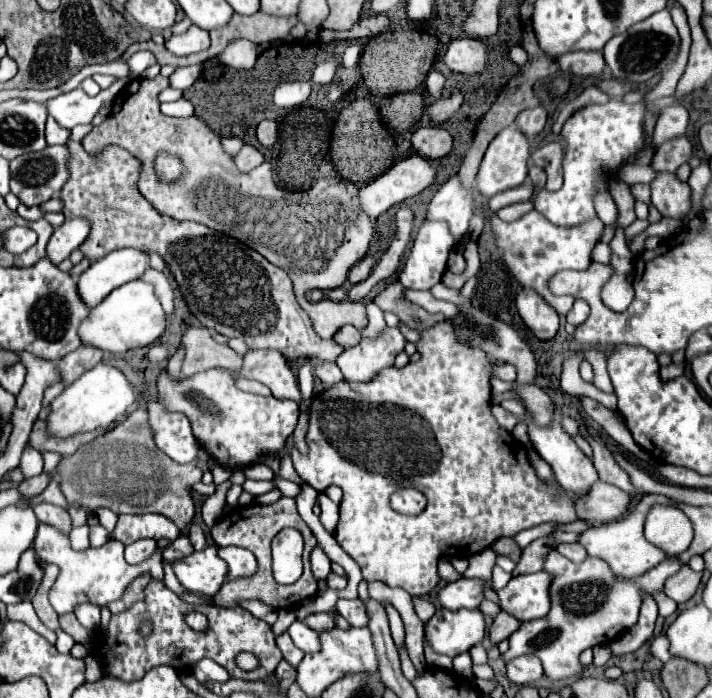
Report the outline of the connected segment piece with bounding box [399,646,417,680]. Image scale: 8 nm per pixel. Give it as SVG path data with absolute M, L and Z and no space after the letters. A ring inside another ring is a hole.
M401 646L401 648L399 648L399 654L401 654L401 668L403 668L403 674L405 674L405 678L407 678L407 680L413 680L413 678L417 676L417 670L415 670L413 662L409 660L407 648L405 648L405 646Z

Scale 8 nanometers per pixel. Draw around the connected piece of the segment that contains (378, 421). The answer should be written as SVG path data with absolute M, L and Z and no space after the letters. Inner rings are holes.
M449 320L423 330L421 336L425 336L425 352L419 362L409 362L403 368L385 368L371 382L341 380L311 398L305 434L309 452L301 454L295 444L291 448L293 466L303 482L317 492L333 484L343 491L335 538L359 564L363 578L367 582L379 580L391 588L399 586L413 596L425 596L439 584L439 556L469 558L501 536L515 536L543 522L577 522L571 500L567 496L559 500L555 496L557 490L537 478L525 446L493 420L489 412L491 360L485 352L459 344ZM407 486L425 494L425 512L407 516L391 508L391 494Z

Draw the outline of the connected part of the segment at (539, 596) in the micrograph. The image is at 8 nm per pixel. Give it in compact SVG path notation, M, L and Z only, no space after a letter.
M535 572L525 576L513 576L505 588L497 592L501 610L513 614L521 622L547 616L551 608L549 586L553 576L547 572Z

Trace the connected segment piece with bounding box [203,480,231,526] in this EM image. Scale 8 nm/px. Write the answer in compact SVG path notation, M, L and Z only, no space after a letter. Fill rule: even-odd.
M227 480L227 482L219 484L217 490L215 490L215 494L205 500L205 504L203 504L203 520L207 522L207 526L217 524L217 522L219 522L219 516L223 516L223 514L221 514L221 508L223 508L223 504L225 504L225 492L227 492L229 488L231 488L231 484L229 484L229 480Z

